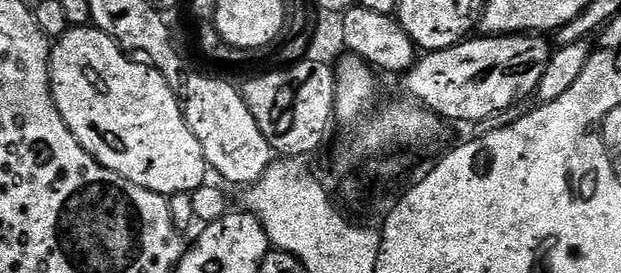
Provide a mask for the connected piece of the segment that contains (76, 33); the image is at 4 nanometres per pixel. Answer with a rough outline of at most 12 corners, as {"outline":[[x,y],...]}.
{"outline":[[95,26],[52,100],[106,169],[169,197],[210,168],[162,73]]}

